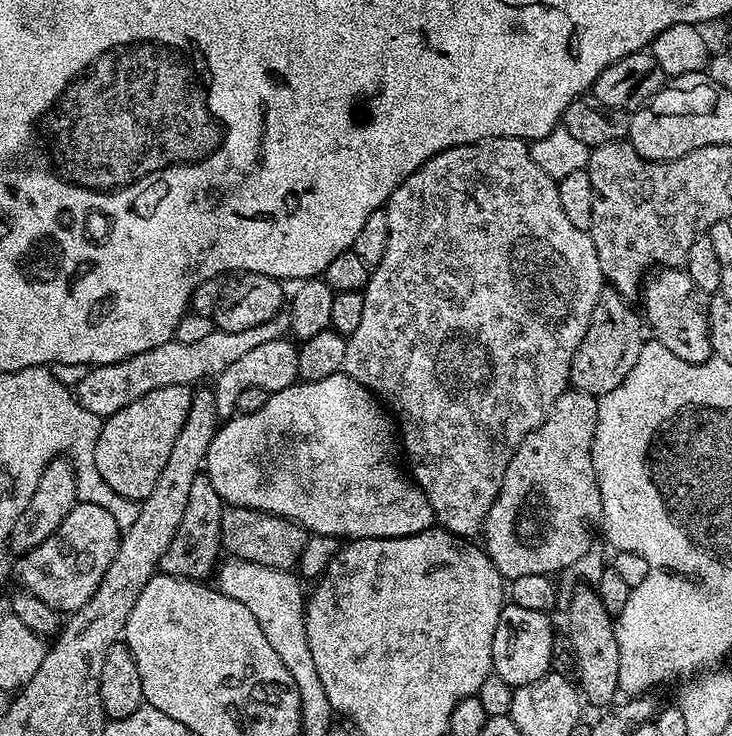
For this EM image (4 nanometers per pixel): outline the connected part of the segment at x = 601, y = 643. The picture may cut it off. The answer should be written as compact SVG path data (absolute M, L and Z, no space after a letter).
M595 587L576 588L568 600L568 628L566 635L573 644L577 658L578 688L596 704L608 704L618 696L618 642L613 617L602 606L602 598Z

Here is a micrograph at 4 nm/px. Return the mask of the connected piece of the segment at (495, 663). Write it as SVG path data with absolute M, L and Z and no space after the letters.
M509 603L498 618L492 643L492 672L502 678L502 682L518 689L523 684L533 684L547 676L552 667L552 642L554 630L549 613L526 610L522 606Z

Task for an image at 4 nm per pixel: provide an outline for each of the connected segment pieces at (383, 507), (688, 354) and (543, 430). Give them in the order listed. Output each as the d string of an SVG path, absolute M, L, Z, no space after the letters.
M341 371L338 374L330 374L330 378L322 378L322 382L291 384L289 388L271 393L262 410L256 410L254 414L249 416L233 415L228 423L230 424L225 429L222 428L212 439L206 461L207 478L214 486L214 490L218 490L218 494L225 505L237 504L243 508L257 508L260 512L273 512L276 515L287 516L303 525L309 533L339 536L347 538L349 541L413 536L419 532L425 532L426 529L436 524L436 515L426 498L426 494L417 486L415 480L410 478L405 469L404 472L400 469L402 456L398 451L398 432L394 427L393 417L386 411L385 405L378 402L377 397L362 387L354 376L349 376Z
M664 270L652 285L647 285L642 301L648 314L648 324L652 327L655 343L666 346L670 354L691 364L704 364L713 359L712 338L708 329L708 309L705 301L690 282L687 271Z
M569 390L561 394L554 402L554 406L548 411L548 417L543 420L518 446L514 458L510 458L510 466L506 466L506 474L502 480L500 494L492 507L492 513L488 515L482 529L482 544L489 556L491 556L494 566L500 571L500 575L505 581L512 581L514 578L522 578L526 574L542 574L548 576L552 572L560 572L563 568L568 568L571 564L576 564L588 552L588 547L592 544L592 527L599 525L602 520L602 494L600 493L600 483L594 470L592 461L592 443L596 437L596 423L598 422L598 400L597 397Z

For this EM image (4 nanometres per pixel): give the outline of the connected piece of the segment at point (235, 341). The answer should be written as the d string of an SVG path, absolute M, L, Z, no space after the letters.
M273 322L242 334L213 330L205 339L190 344L178 342L173 338L162 346L154 346L152 350L138 352L113 364L89 367L85 371L88 373L80 380L80 405L96 416L107 418L122 410L122 406L130 406L130 402L142 398L142 394L150 394L150 390L158 390L171 384L192 386L195 385L195 380L200 380L203 376L220 376L226 366L238 362L238 358L254 350L254 346L262 346L262 342L277 339L281 335L278 325L279 323Z

